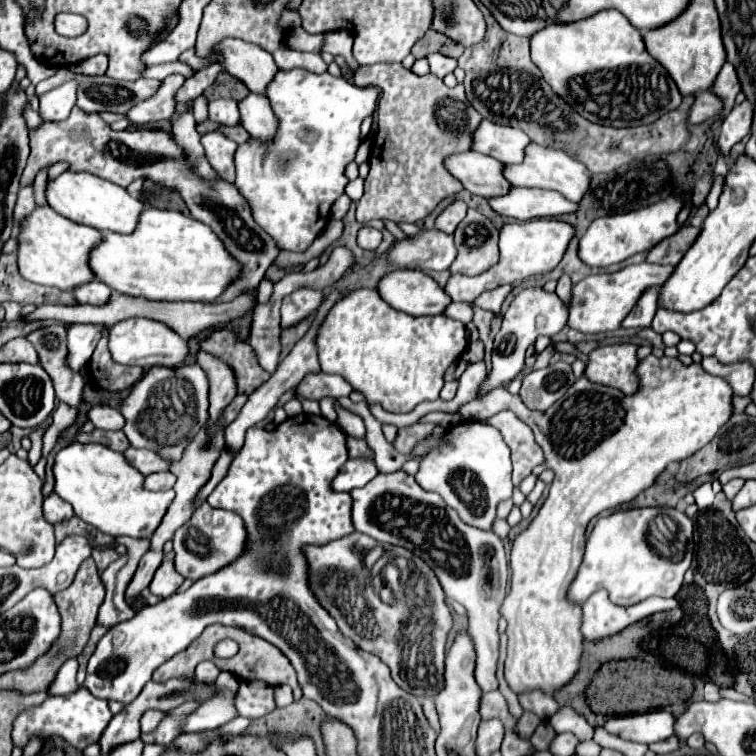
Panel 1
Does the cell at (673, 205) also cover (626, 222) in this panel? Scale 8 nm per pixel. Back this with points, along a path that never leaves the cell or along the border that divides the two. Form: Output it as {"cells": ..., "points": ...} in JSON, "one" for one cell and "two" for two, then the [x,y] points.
{"cells":"one","points":[[650,220]]}

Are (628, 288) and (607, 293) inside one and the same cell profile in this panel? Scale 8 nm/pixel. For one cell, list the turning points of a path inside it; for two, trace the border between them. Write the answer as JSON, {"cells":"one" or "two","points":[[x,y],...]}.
{"cells":"one","points":[[618,291]]}

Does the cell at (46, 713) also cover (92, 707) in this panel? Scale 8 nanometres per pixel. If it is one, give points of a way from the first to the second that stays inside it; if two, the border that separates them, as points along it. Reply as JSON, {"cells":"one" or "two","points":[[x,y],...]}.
{"cells":"one","points":[[84,718],[94,713]]}

